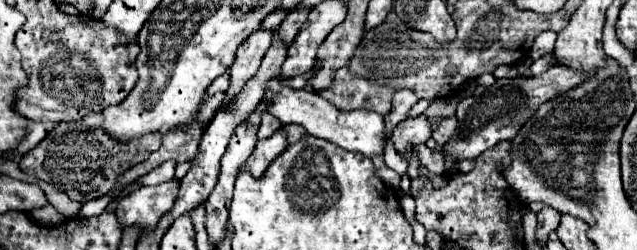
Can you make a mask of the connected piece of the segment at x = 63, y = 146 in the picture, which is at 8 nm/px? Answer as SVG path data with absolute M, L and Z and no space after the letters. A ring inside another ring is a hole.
M86 116L76 122L60 122L44 140L40 146L30 150L30 154L22 156L22 170L54 184L64 194L68 194L74 202L88 202L96 200L114 186L116 178L126 172L130 166L144 162L154 150L158 150L162 138L154 134L154 138L142 138L142 142L126 142L118 146L114 138L106 138L98 126L92 126L92 116ZM46 160L46 170L44 170Z

